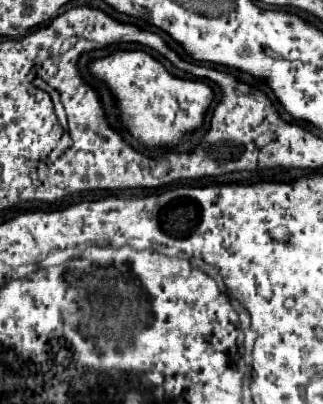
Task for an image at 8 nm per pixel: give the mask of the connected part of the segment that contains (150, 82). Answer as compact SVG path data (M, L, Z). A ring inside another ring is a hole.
M116 51L90 63L90 71L110 87L130 135L148 147L174 147L186 133L202 125L206 109L214 99L206 83L170 75L162 63L144 51Z

